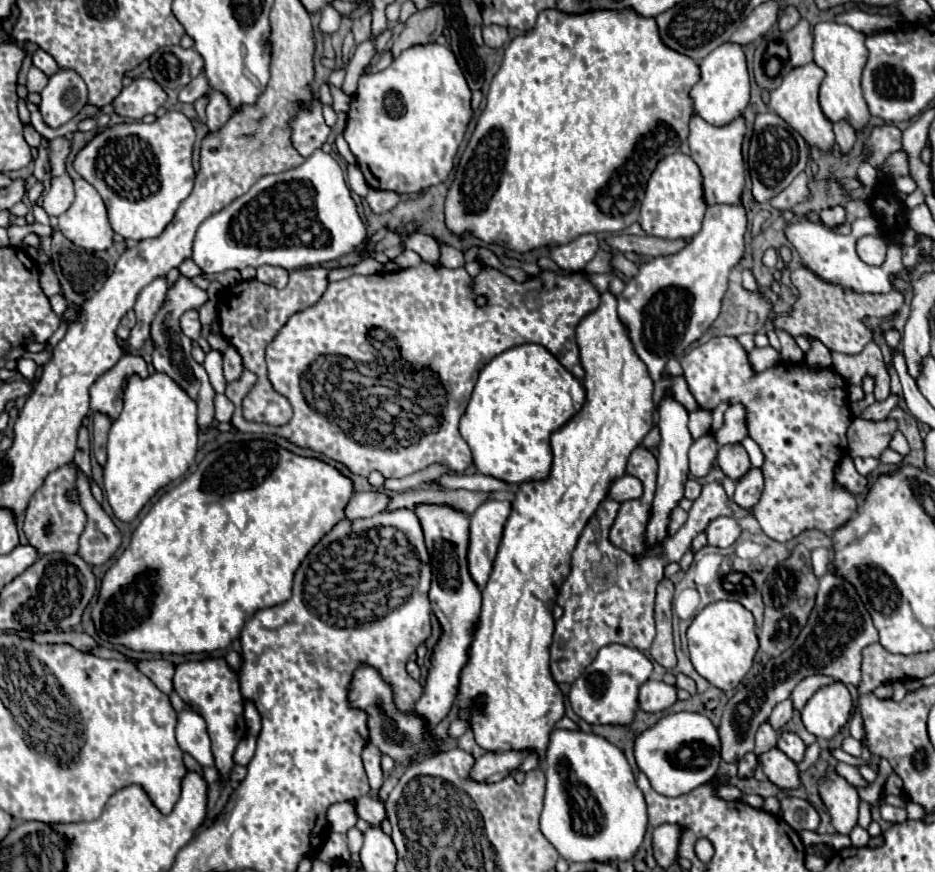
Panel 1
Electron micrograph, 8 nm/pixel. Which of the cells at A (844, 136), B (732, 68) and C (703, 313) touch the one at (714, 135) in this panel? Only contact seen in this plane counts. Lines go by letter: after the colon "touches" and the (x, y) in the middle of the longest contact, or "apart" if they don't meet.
A: apart
B: touches (716, 124)
C: touches (723, 203)

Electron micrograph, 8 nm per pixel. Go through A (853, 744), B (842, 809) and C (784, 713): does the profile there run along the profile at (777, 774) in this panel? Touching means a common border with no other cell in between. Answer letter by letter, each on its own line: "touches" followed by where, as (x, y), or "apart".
A: apart
B: apart
C: apart

